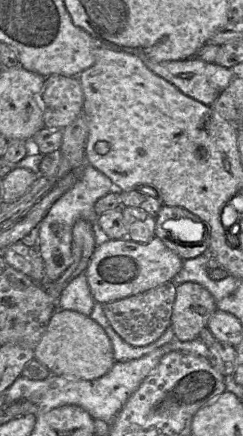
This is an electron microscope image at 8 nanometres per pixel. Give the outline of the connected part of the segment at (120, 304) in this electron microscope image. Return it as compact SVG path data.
M167 282L145 292L103 304L105 316L125 342L137 347L147 346L159 339L171 325L176 286Z

